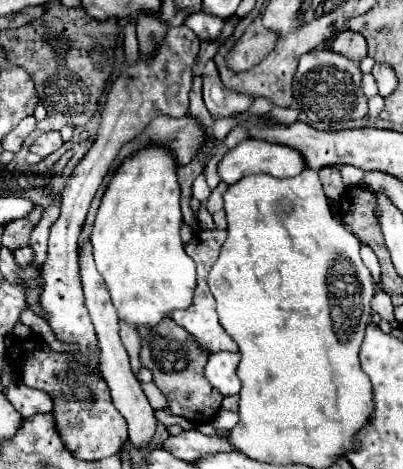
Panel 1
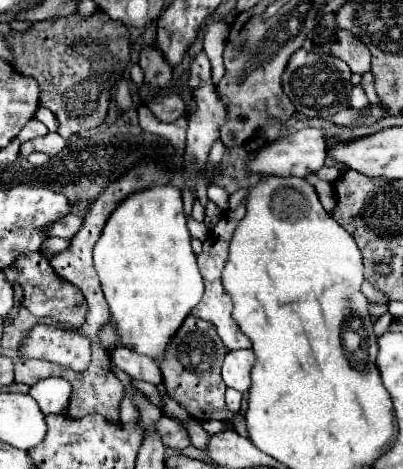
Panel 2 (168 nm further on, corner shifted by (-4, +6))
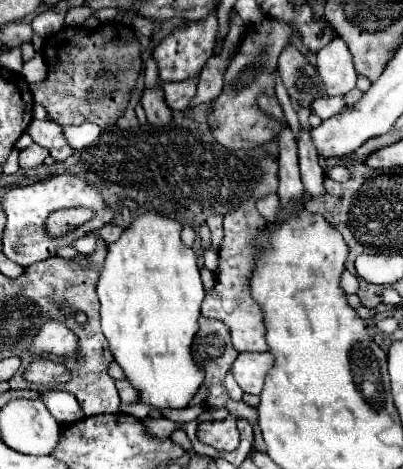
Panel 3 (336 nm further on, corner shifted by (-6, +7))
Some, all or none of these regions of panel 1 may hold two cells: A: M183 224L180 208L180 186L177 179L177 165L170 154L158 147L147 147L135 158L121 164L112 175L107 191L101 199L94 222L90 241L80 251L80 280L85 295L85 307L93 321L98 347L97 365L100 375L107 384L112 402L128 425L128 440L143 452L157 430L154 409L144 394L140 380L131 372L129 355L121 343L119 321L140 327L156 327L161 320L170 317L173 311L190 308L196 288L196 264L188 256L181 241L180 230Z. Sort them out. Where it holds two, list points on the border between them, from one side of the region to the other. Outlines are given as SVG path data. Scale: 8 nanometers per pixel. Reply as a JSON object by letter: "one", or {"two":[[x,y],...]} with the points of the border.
{"A":{"two":[[89,242],[94,264],[119,320]]}}

